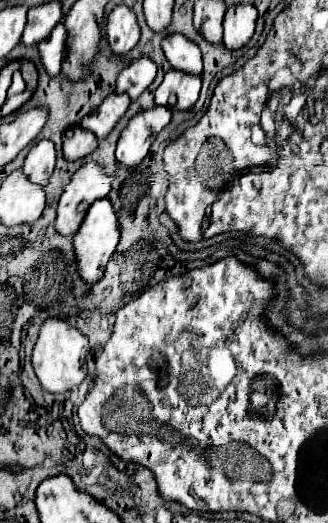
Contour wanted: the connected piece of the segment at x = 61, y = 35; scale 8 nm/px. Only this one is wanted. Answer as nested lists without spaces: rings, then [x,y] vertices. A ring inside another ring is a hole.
[[[59,23],[51,35],[41,41],[37,47],[39,47],[39,53],[41,53],[41,59],[43,59],[43,65],[45,69],[49,71],[49,75],[57,75],[61,73],[61,65],[67,57],[67,29],[63,23]]]

